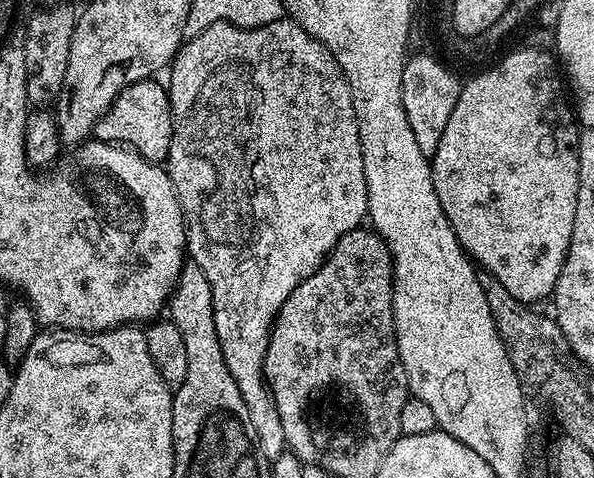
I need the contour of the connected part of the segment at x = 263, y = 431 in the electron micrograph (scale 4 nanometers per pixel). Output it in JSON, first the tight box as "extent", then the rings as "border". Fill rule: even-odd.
{"extent":[165,18,367,460],"border":[[[290,18],[277,22],[269,22],[260,28],[239,28],[236,24],[214,24],[197,36],[190,37],[175,53],[170,65],[171,84],[171,121],[173,122],[173,138],[169,146],[169,154],[165,161],[167,177],[173,182],[179,205],[183,211],[183,221],[187,223],[187,252],[190,259],[201,270],[205,270],[205,278],[209,278],[209,286],[213,290],[213,318],[217,322],[217,338],[221,342],[221,354],[225,354],[225,366],[229,366],[229,374],[233,374],[233,382],[237,382],[237,390],[241,390],[241,398],[245,398],[245,406],[249,406],[249,418],[253,418],[253,430],[257,430],[257,438],[261,442],[261,450],[268,460],[275,459],[285,451],[287,439],[285,430],[281,430],[281,418],[275,409],[275,399],[267,387],[267,378],[263,375],[263,363],[269,346],[271,328],[275,324],[275,316],[281,310],[285,298],[305,282],[323,265],[324,259],[349,234],[349,230],[360,227],[367,216],[367,183],[362,176],[287,176],[287,120],[283,120],[283,132],[279,132],[279,140],[275,140],[275,108],[279,108],[279,92],[295,92],[295,104],[352,104],[352,92],[348,80],[333,58],[332,52],[314,36],[309,35],[300,24]]]}

